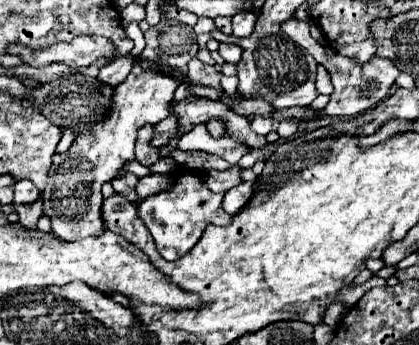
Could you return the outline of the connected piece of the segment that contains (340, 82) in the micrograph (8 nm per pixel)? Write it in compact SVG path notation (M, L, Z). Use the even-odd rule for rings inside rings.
M334 54L332 58L326 60L324 68L330 72L330 78L332 78L332 84L334 84L334 92L332 92L330 102L328 102L326 108L313 110L310 107L291 107L283 109L283 111L277 110L269 118L256 116L251 121L252 130L257 134L266 136L271 132L273 122L282 120L282 118L303 118L307 120L323 116L350 116L350 118L354 118L354 116L362 114L364 110L376 106L380 100L384 100L384 96L388 94L388 90L394 86L396 76L400 74L400 70L396 68L396 64L390 58L382 58L382 56L374 56L370 62L360 64L358 60L350 60L346 56Z

